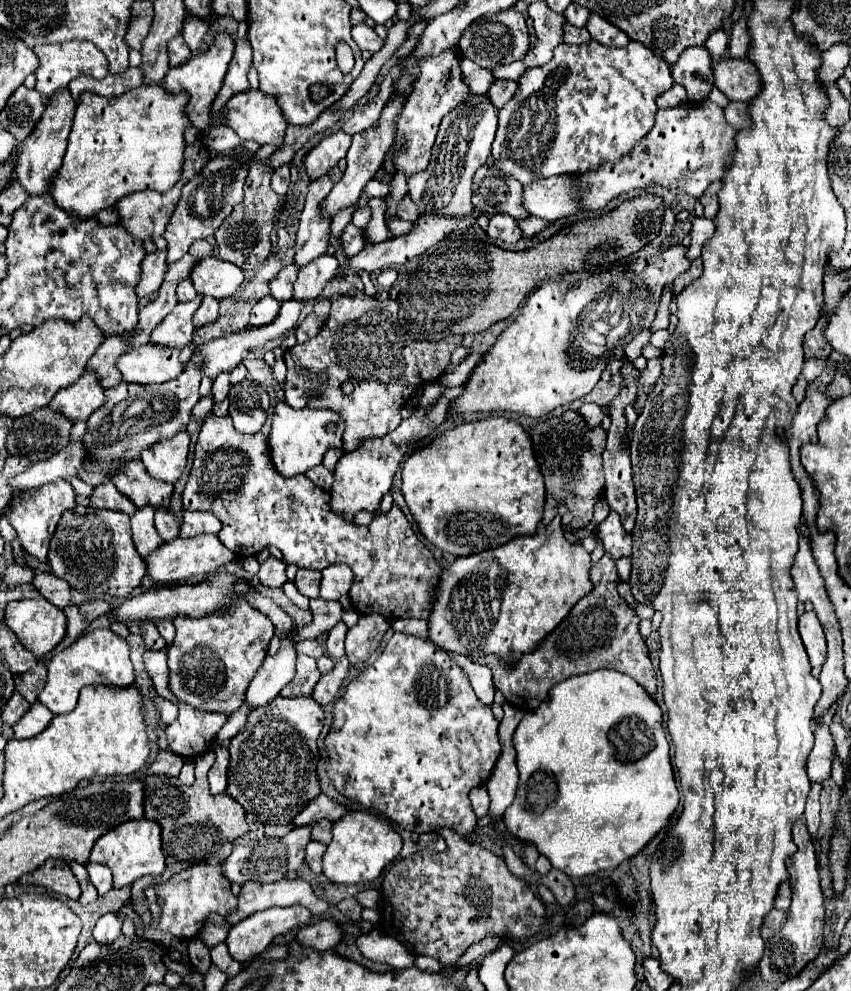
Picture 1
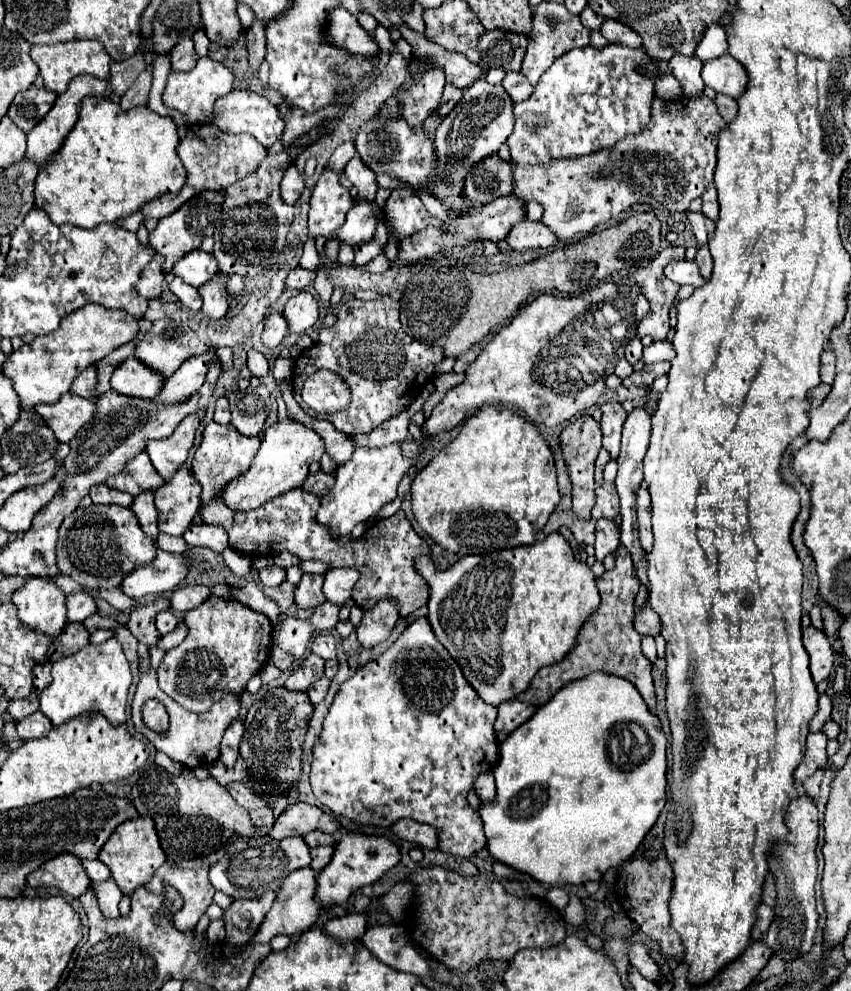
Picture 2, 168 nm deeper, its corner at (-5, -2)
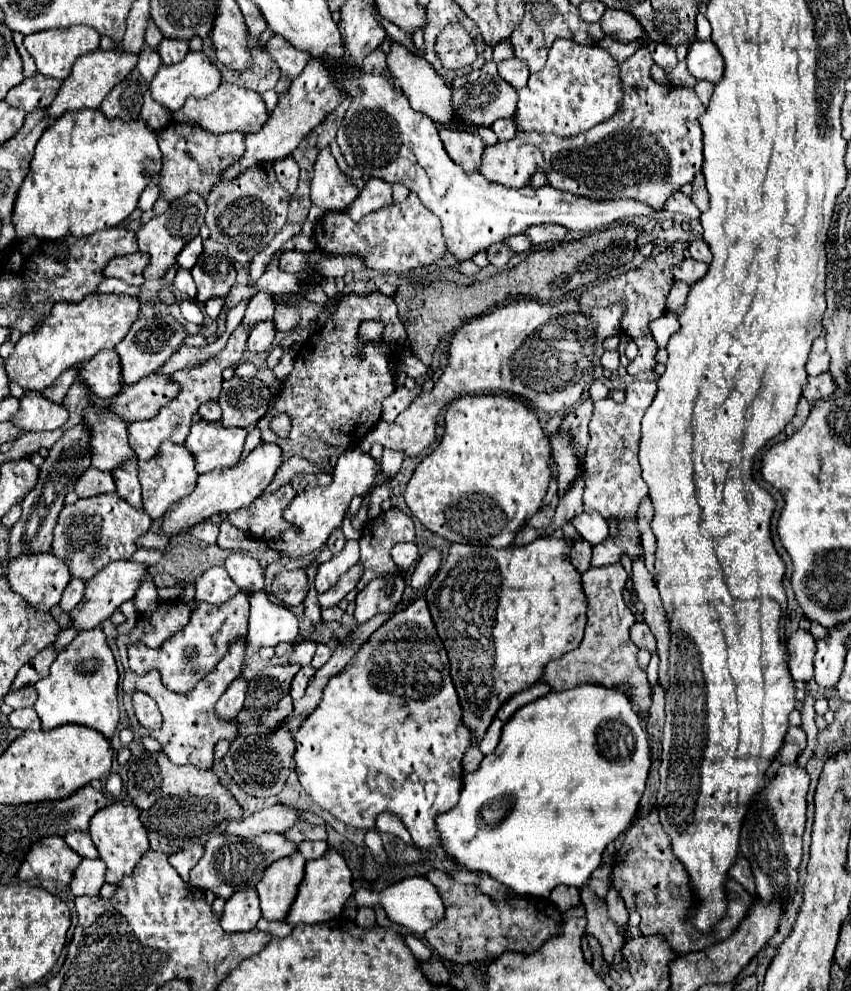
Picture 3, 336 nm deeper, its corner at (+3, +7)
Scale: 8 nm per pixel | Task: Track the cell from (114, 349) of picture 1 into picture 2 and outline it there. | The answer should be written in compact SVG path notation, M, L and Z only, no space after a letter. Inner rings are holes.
M96 366L80 372L80 376L72 382L70 392L78 394L78 396L84 396L84 398L94 398L96 396Z

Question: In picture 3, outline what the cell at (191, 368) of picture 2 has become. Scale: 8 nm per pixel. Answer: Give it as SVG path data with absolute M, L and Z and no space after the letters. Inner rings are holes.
M148 375L136 385L124 387L120 395L110 399L112 409L126 423L152 419L164 403L174 399L178 393L178 385L168 375Z

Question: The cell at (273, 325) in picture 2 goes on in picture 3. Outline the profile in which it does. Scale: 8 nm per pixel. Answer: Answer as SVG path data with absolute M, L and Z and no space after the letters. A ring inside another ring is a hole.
M260 321L250 331L246 349L252 351L252 353L264 353L264 351L268 351L272 347L274 335L276 335L276 329L274 329L272 321Z

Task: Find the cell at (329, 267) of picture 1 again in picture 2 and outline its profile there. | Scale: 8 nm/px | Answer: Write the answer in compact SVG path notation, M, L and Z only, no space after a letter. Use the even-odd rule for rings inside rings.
M298 292L286 302L284 308L284 318L288 322L290 332L306 332L318 322L318 302L312 294L308 292Z

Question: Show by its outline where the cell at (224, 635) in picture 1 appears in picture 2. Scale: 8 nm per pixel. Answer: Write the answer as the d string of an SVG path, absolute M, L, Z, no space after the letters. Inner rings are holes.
M210 596L204 604L186 612L184 624L188 636L160 662L158 682L170 698L190 712L206 712L216 700L222 700L228 694L242 696L250 678L256 676L270 658L272 622L236 600Z

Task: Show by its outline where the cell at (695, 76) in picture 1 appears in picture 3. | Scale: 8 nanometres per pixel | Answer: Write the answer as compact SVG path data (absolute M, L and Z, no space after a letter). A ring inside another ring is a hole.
M648 41L646 47L648 47L654 63L660 65L666 73L670 73L670 71L676 67L678 61L676 61L676 51L674 51L674 47L668 47L668 45L664 45L664 43L652 43L652 41Z

